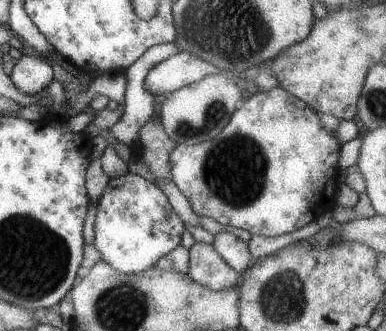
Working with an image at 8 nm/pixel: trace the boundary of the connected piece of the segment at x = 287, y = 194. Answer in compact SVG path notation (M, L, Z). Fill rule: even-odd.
M281 87L255 93L245 102L241 102L238 108L231 114L229 121L220 129L220 132L210 140L199 142L186 146L185 144L176 144L169 152L168 162L170 169L170 180L177 186L177 189L187 198L191 204L193 213L198 217L213 219L219 225L233 225L235 229L245 229L251 236L263 236L274 238L281 234L298 230L307 225L322 213L332 211L337 205L335 200L335 191L339 182L339 168L337 159L339 159L340 143L337 142L334 132L330 132L319 122L317 114L304 101L289 95Z

